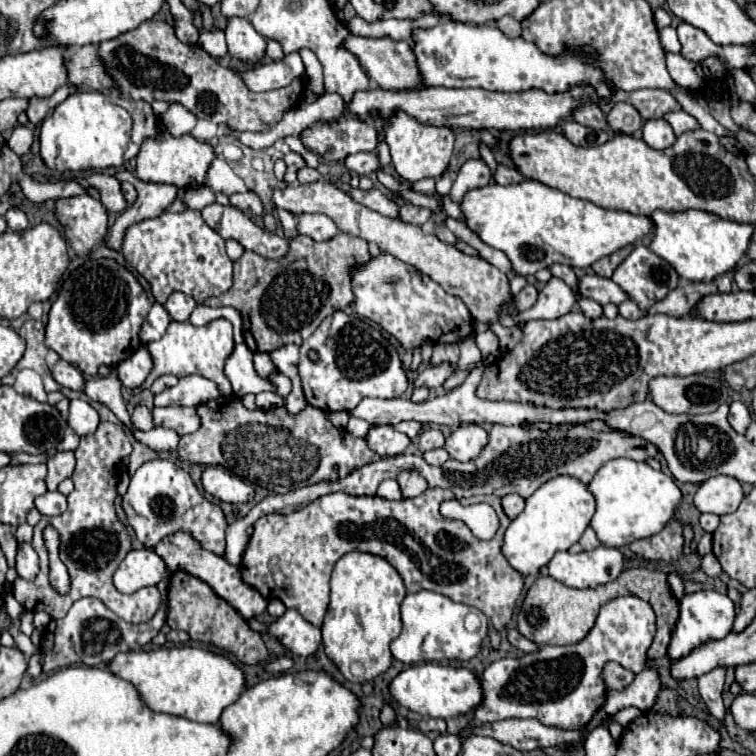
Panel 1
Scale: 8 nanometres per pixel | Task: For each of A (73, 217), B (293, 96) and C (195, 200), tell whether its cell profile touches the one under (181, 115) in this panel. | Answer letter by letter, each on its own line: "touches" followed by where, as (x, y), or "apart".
A: apart
B: touches (186, 108)
C: apart

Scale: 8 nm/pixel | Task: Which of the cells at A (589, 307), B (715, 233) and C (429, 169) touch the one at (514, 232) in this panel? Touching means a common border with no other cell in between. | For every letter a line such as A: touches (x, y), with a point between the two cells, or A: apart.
A: apart
B: touches (653, 226)
C: apart

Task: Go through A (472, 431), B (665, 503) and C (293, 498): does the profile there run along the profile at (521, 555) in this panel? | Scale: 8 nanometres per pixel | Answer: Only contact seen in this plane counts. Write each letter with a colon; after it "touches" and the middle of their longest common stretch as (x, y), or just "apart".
A: apart
B: touches (594, 502)
C: touches (555, 478)

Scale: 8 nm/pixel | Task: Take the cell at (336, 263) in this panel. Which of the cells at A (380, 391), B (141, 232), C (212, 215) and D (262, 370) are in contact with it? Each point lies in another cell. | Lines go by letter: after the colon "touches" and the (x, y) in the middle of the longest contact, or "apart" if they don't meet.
A: touches (321, 322)
B: touches (228, 289)
C: touches (265, 256)
D: touches (262, 352)

